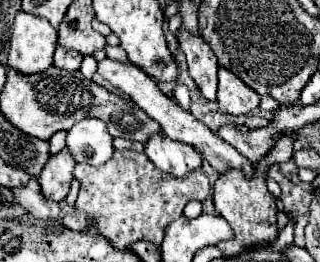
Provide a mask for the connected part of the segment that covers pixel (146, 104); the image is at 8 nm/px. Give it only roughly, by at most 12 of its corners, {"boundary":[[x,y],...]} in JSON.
{"boundary":[[110,58],[98,72],[162,132],[222,174],[252,162],[178,108],[138,66]]}

